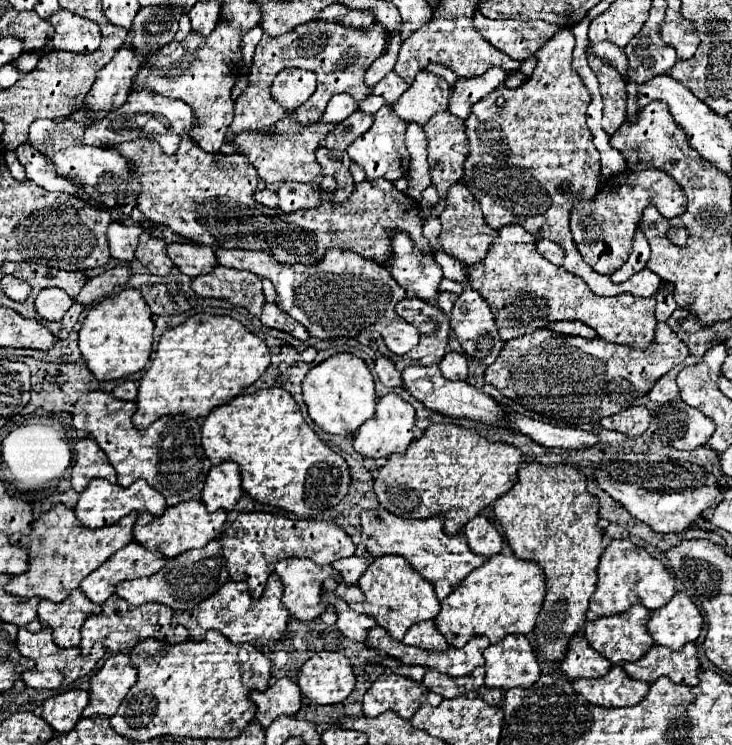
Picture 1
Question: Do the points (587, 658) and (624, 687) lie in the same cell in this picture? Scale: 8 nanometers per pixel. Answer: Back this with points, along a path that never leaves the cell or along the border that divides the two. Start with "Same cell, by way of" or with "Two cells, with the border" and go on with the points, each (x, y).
Two cells, with the border (571, 680), (582, 677), (590, 679), (602, 678), (603, 676), (606, 676), (609, 673), (609, 670), (614, 665)

